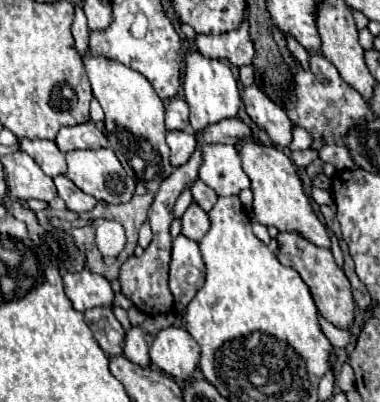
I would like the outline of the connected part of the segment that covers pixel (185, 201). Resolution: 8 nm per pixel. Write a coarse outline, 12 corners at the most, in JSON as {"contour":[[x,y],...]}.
{"contour":[[190,186],[178,196],[174,216],[180,218],[192,202]]}

